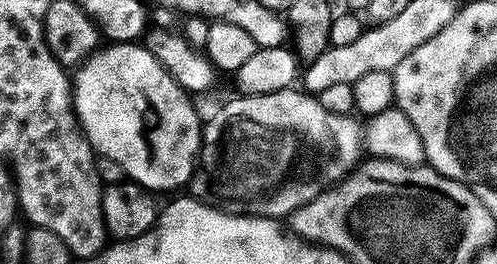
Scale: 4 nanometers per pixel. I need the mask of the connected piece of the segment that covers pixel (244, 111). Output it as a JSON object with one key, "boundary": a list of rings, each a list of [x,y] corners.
{"boundary":[[[286,89],[236,98],[223,104],[210,119],[204,120],[199,158],[187,184],[188,190],[193,190],[190,192],[206,191],[214,204],[249,203],[243,207],[244,214],[281,221],[332,187],[362,158],[363,131],[356,123],[358,120],[348,115],[327,113],[317,98],[304,90]]]}

